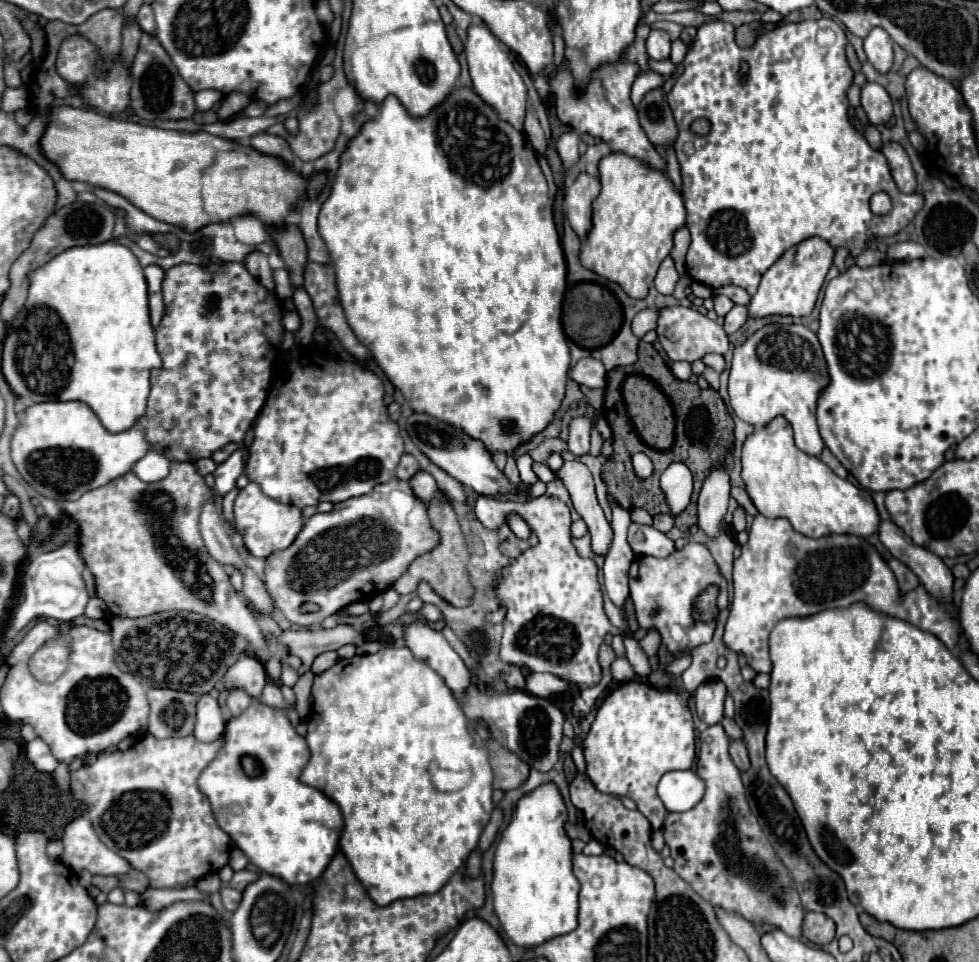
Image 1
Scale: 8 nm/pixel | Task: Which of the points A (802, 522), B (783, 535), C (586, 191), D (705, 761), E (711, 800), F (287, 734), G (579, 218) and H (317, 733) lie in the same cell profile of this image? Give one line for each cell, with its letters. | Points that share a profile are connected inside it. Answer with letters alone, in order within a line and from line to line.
A
B
C G
D E
F
H

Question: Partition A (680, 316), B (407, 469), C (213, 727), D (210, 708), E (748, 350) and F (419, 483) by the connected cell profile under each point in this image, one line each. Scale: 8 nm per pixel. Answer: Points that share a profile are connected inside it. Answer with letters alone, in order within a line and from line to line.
A
B
C D
E
F

